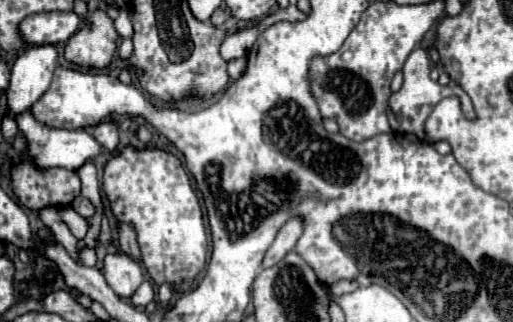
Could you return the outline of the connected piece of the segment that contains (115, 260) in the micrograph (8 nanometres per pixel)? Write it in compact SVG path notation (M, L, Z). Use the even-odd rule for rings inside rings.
M117 252L107 254L103 262L103 276L109 288L119 298L131 298L137 286L143 282L143 270L139 262L135 262L131 256Z

